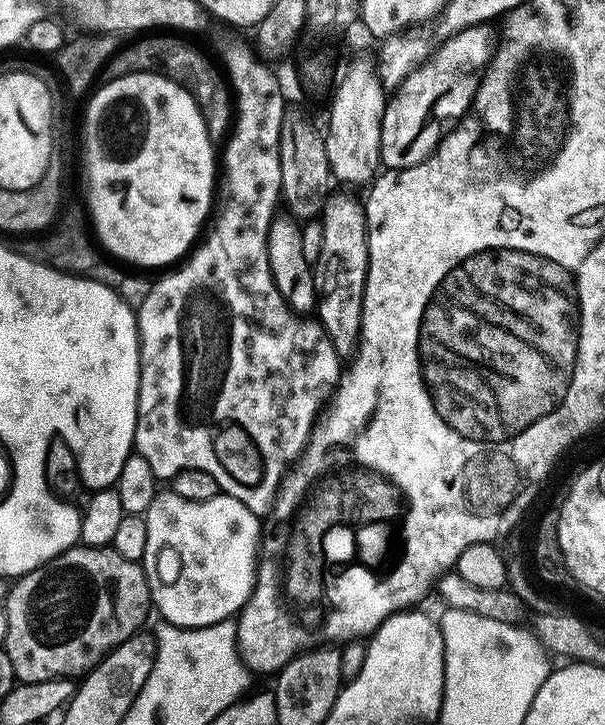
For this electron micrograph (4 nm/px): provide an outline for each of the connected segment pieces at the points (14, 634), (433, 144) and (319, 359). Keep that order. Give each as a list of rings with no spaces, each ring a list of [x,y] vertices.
[[[73,546],[67,548],[62,554],[58,554],[52,560],[46,561],[32,572],[19,577],[9,587],[6,599],[2,607],[6,610],[6,638],[2,642],[2,651],[10,658],[10,666],[14,666],[14,674],[21,684],[33,684],[34,682],[46,682],[47,680],[58,680],[61,678],[80,678],[92,671],[112,649],[117,648],[126,638],[130,638],[135,632],[145,627],[144,619],[150,612],[150,597],[148,594],[148,579],[144,577],[143,567],[137,561],[130,558],[122,558],[110,546],[102,548],[90,548],[87,546]]]
[[[491,23],[475,24],[455,32],[387,97],[380,131],[380,163],[385,169],[409,168],[432,155],[440,141],[468,115],[480,85],[480,77],[492,61]]]
[[[237,127],[231,133],[227,144],[228,149],[222,152],[222,179],[218,184],[218,207],[215,209],[214,219],[211,221],[211,224],[213,223],[212,229],[210,229],[211,224],[207,229],[207,232],[209,231],[208,237],[206,237],[206,232],[195,251],[179,267],[172,270],[177,270],[177,272],[172,272],[169,276],[162,277],[160,281],[157,279],[153,283],[150,294],[147,295],[146,300],[142,302],[138,309],[140,389],[138,390],[138,406],[136,407],[136,443],[134,448],[142,458],[146,458],[146,462],[150,462],[150,470],[154,470],[157,481],[171,481],[172,477],[177,476],[182,470],[206,470],[206,474],[211,474],[214,477],[214,482],[218,482],[223,495],[238,498],[238,502],[242,502],[242,506],[250,509],[255,516],[264,518],[272,511],[272,505],[276,502],[276,493],[280,491],[280,484],[283,482],[286,473],[304,455],[304,450],[308,447],[308,440],[312,437],[312,429],[316,427],[322,409],[331,401],[336,391],[336,385],[340,383],[342,358],[334,350],[330,338],[324,333],[324,327],[319,322],[304,322],[302,320],[305,319],[302,319],[288,307],[288,303],[282,298],[270,270],[268,231],[277,215],[276,204],[278,208],[282,200],[280,194],[282,170],[280,169],[279,127]]]

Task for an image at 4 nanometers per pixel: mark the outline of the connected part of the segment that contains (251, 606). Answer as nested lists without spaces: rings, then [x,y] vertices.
[[[258,572],[256,585],[250,594],[250,598],[244,603],[238,613],[236,623],[237,642],[242,659],[246,662],[253,673],[272,672],[279,673],[296,655],[305,647],[302,642],[302,626],[298,626],[291,620],[290,614],[282,611],[282,585],[280,576],[274,576],[280,572]]]

